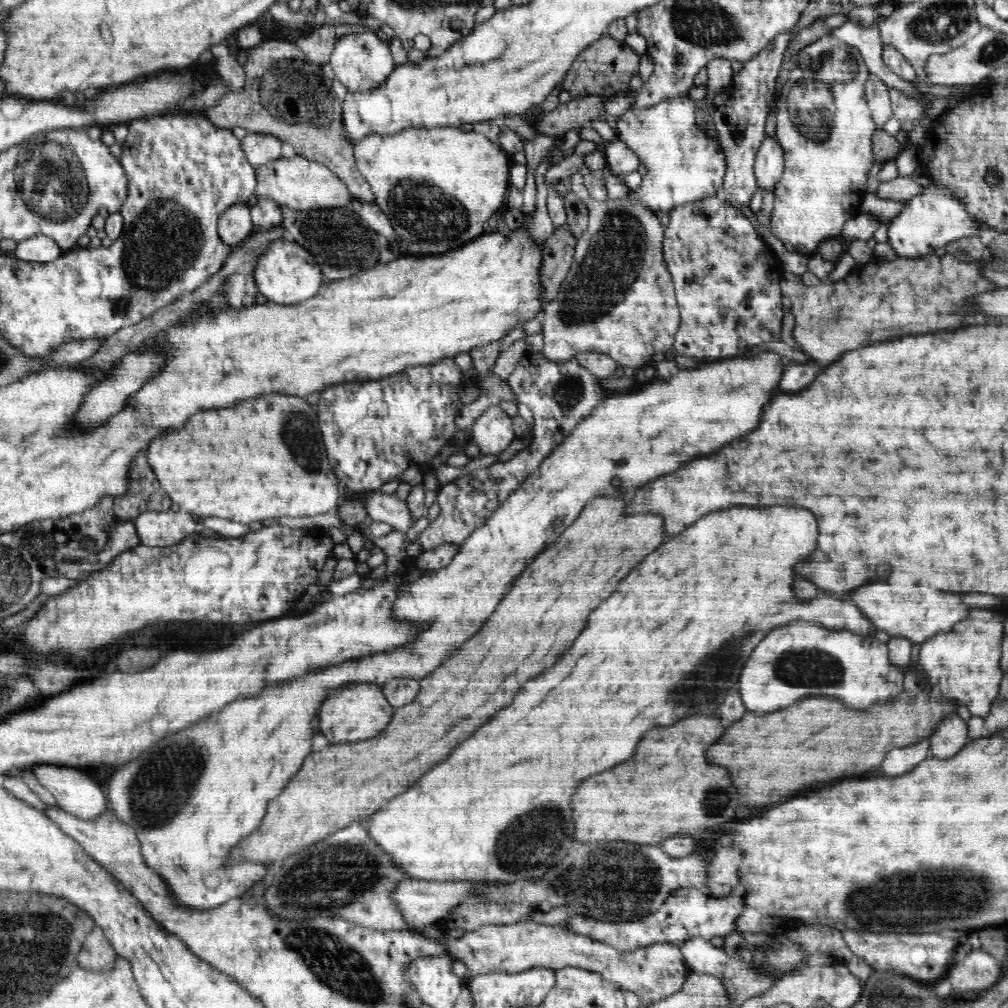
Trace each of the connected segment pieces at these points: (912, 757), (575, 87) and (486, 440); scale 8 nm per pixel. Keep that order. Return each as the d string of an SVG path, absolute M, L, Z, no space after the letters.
M922 740L918 744L906 746L906 748L890 750L882 762L882 772L888 776L902 776L904 772L910 772L910 768L914 768L916 764L926 760L928 746L930 746L930 742Z
M605 34L578 54L570 70L560 82L563 90L570 93L572 99L579 97L613 97L618 92L626 92L631 81L638 74L640 55L630 49L624 41L616 40Z
M498 404L488 406L488 410L474 422L472 440L484 456L499 455L504 452L516 437L512 419Z

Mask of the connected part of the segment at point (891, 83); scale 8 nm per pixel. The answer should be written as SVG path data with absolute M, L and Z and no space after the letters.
M893 2L874 5L874 8L877 8L879 19L873 26L866 27L858 22L847 20L841 26L834 28L829 36L844 41L844 43L858 50L865 60L867 72L879 76L890 89L896 88L906 93L907 96L921 98L922 100L922 98L926 98L926 94L916 92L912 82L902 80L899 76L896 76L887 68L882 58L883 44L878 24L893 13L893 5Z

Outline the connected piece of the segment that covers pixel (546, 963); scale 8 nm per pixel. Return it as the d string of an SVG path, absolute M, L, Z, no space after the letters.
M518 920L512 924L486 924L472 932L464 933L461 938L444 942L454 960L466 966L467 982L479 973L501 969L501 972L519 972L534 966L560 970L576 965L601 973L606 980L613 982L622 991L628 987L638 993L642 1007L678 992L683 981L690 974L684 964L680 947L671 944L653 944L633 951L621 951L606 943L595 941L587 936L566 936L554 926L544 926L536 922Z

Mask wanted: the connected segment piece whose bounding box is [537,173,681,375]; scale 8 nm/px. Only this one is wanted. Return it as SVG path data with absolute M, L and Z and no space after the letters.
M578 173L572 174L571 188L574 194L581 198L588 209L588 226L586 232L577 238L577 244L574 250L574 258L571 263L570 270L567 272L566 278L560 285L556 298L546 305L544 310L538 314L537 319L540 320L544 347L541 350L541 355L544 360L550 363L564 363L578 353L586 352L601 352L607 354L615 360L619 365L624 368L632 368L639 375L640 371L652 361L651 358L656 352L665 353L667 350L672 350L672 344L674 344L675 333L678 332L678 327L681 324L679 306L677 303L677 296L675 295L675 286L670 271L666 266L666 261L662 259L662 230L663 226L660 224L658 217L654 214L652 209L649 209L646 205L640 202L633 202L630 195L625 195L620 199L606 199L603 201L597 201L592 199L588 194L585 184L583 183L583 177Z

